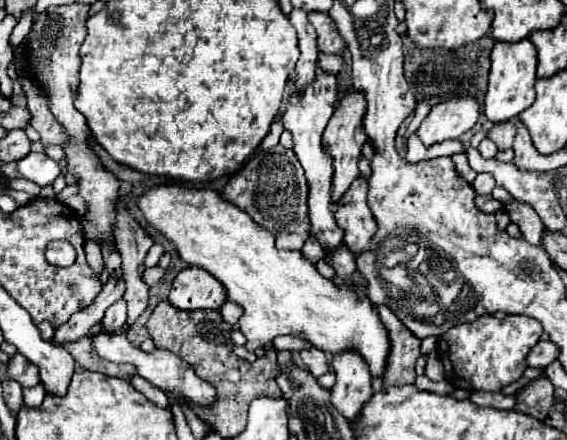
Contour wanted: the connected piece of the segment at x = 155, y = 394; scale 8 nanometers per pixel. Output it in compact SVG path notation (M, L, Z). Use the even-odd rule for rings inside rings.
M134 376L134 378L132 378L132 386L134 386L138 392L142 392L152 404L156 404L156 406L160 406L160 408L164 408L164 410L170 410L170 402L168 402L166 394L164 394L160 388L156 388L154 384L150 384L148 380L142 380L142 376Z

